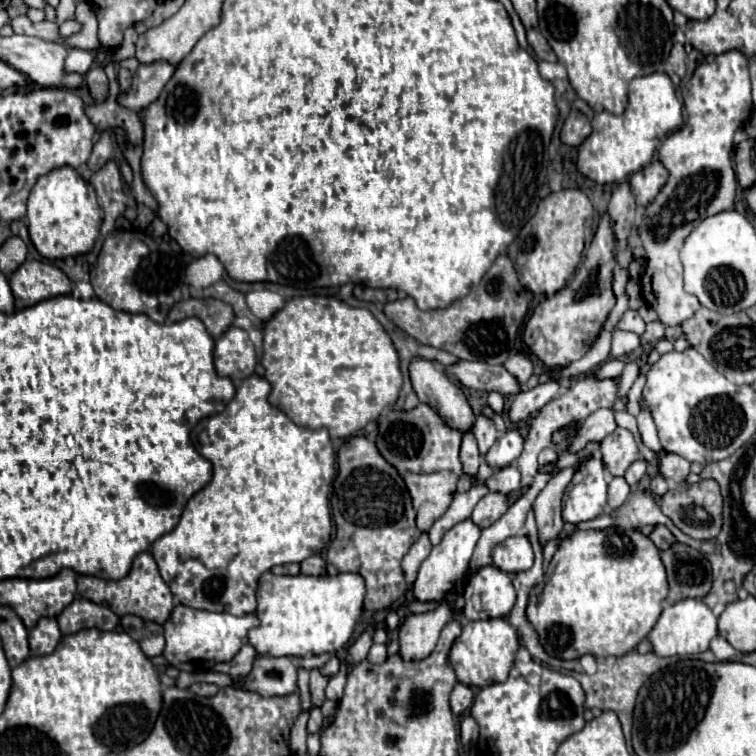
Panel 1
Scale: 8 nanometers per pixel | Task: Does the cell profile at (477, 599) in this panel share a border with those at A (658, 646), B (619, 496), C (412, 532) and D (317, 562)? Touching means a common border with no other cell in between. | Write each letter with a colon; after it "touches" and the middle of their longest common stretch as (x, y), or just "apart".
A: apart
B: apart
C: apart
D: apart

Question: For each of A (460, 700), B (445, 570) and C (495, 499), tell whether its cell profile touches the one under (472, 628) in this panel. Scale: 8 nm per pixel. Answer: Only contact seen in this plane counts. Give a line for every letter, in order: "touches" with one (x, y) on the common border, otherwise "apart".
A: touches (467, 685)
B: apart
C: apart

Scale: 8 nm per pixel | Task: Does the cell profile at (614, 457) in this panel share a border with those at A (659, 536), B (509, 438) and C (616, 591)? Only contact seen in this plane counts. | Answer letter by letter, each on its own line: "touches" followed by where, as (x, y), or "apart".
A: apart
B: apart
C: apart

